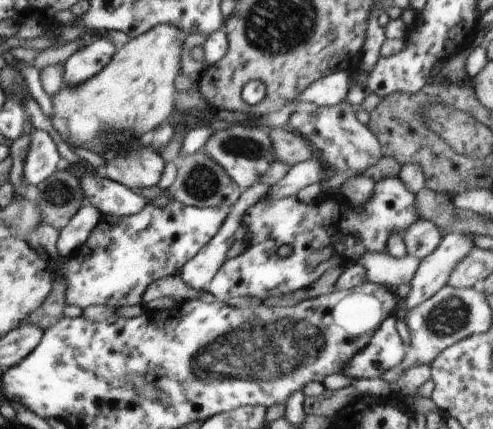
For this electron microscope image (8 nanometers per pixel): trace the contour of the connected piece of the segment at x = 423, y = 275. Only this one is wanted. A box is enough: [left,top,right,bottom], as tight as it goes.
[403,232,476,310]

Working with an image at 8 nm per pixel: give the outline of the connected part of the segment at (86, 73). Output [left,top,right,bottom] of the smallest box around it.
[64,39,117,86]

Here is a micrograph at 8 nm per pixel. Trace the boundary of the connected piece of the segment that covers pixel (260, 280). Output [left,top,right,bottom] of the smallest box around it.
[205,173,421,302]

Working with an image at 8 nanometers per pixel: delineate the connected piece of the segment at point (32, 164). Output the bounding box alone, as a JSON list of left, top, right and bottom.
[24,128,61,186]

